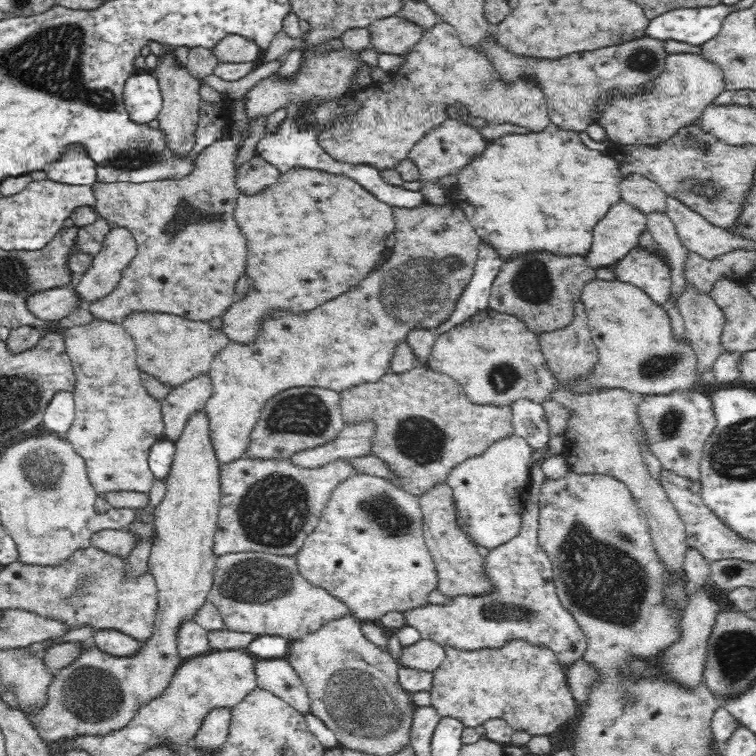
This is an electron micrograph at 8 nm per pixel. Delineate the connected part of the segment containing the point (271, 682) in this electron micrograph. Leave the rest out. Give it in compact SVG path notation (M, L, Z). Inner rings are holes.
M286 658L260 660L258 685L281 698L302 714L309 710L309 696L304 681Z

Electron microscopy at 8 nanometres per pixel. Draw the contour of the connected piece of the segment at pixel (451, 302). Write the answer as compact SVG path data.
M454 202L446 205L418 203L416 206L391 210L396 242L386 264L360 284L311 309L271 307L261 314L255 335L248 342L228 341L209 364L214 396L203 408L207 437L217 461L222 464L241 458L249 432L257 419L259 408L268 398L282 390L312 387L341 393L365 383L378 382L390 371L394 345L407 338L411 327L432 328L456 308L459 296L472 278L478 256L479 234Z

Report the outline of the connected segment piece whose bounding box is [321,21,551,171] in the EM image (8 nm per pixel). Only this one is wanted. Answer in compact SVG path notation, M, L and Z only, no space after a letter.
M441 21L408 52L406 66L393 75L393 81L395 85L379 84L378 88L358 94L354 99L364 103L358 117L336 123L321 135L321 146L330 156L341 162L365 163L380 171L392 169L407 158L408 150L430 127L446 119L448 109L444 106L454 109L454 102L462 102L470 114L496 125L509 122L540 133L551 123L537 88L525 82L509 88L500 86L490 63L481 54L464 48L455 29Z

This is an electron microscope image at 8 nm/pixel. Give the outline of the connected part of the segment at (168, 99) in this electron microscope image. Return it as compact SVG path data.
M164 41L160 42L160 54L156 54L156 66L152 69L152 73L162 89L163 103L157 117L160 127L166 130L171 148L179 154L186 154L194 146L194 130L198 123L197 110L201 98L201 79L188 70L185 63L178 59L176 51Z

